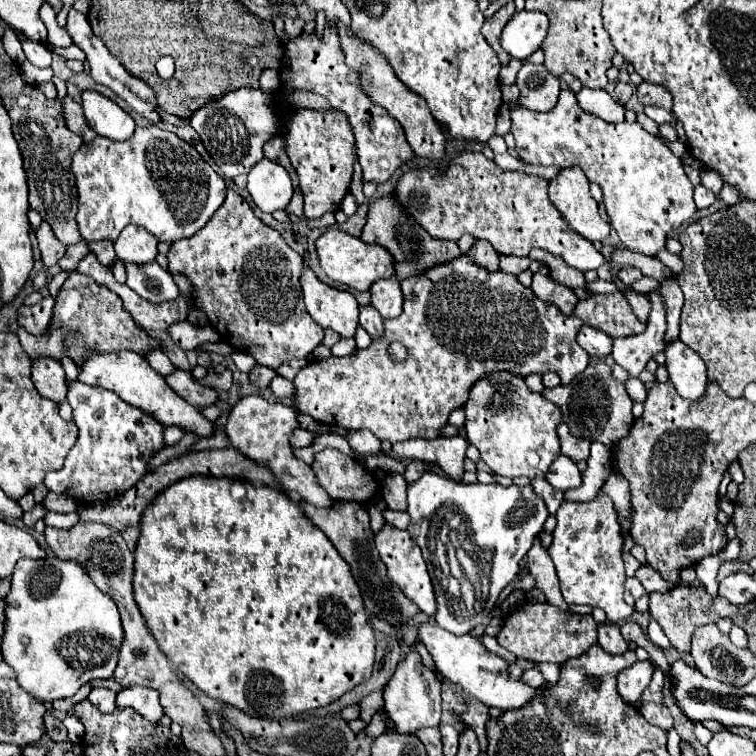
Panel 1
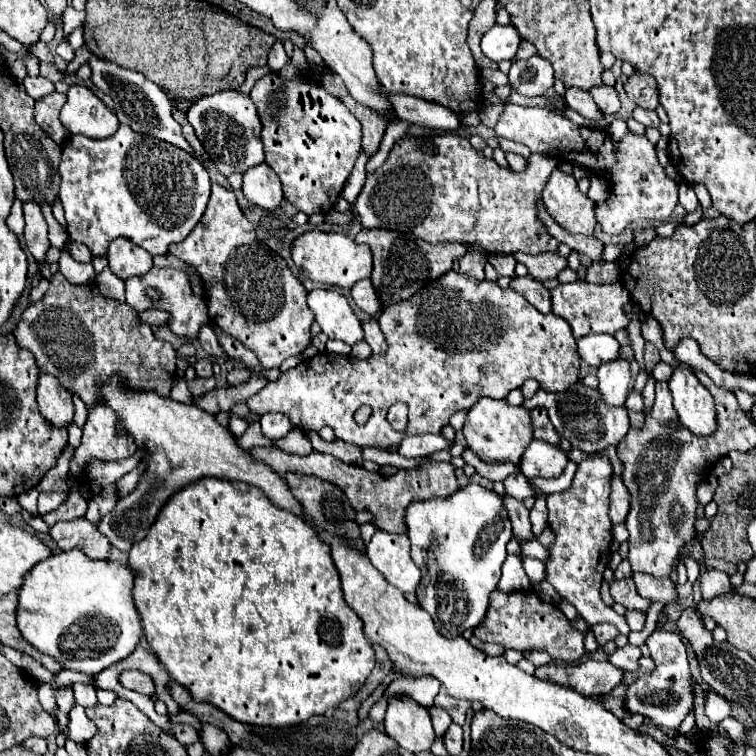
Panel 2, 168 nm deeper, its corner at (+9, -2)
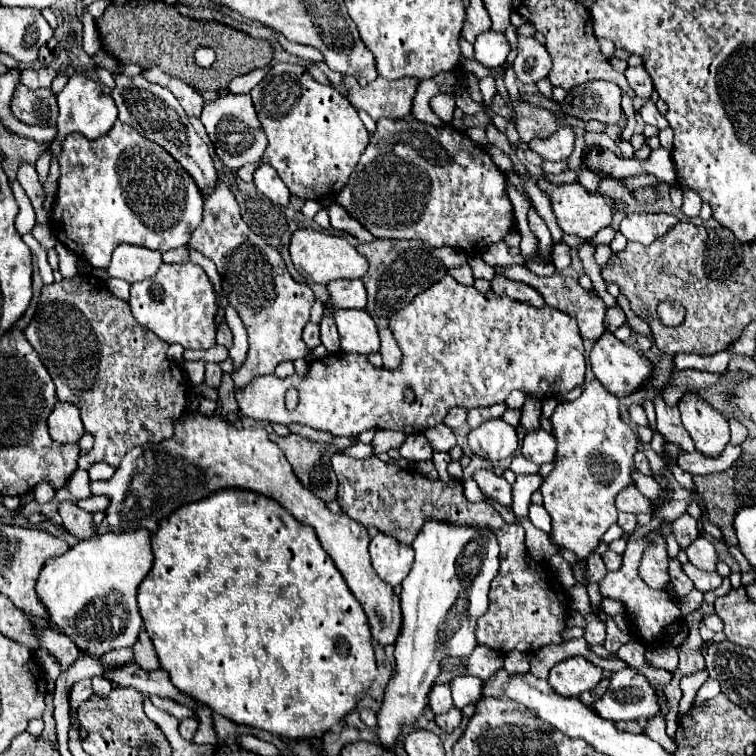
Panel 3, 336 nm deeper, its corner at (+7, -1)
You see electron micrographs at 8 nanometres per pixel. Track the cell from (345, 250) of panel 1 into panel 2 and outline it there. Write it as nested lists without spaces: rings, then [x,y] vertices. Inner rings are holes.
[[[314,229],[300,235],[292,243],[292,259],[306,277],[318,283],[326,283],[330,287],[352,289],[356,281],[366,279],[372,273],[372,251],[368,249],[368,245],[358,245],[346,235],[334,233],[334,231],[324,233],[324,231]]]

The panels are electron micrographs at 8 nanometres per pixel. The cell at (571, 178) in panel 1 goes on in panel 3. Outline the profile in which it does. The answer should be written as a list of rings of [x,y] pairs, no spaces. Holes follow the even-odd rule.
[[[544,178],[538,180],[538,188],[550,194],[550,202],[552,202],[552,210],[558,218],[558,226],[562,228],[564,234],[576,234],[582,240],[586,238],[594,238],[598,230],[606,228],[612,224],[612,204],[598,192],[588,192],[582,184],[574,182],[574,184],[550,184]]]

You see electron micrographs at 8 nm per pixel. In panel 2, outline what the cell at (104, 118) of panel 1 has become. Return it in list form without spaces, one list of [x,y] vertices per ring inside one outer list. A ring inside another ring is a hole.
[[[74,85],[68,91],[68,101],[60,113],[60,121],[74,135],[86,135],[92,139],[108,139],[118,131],[118,117],[88,89]]]

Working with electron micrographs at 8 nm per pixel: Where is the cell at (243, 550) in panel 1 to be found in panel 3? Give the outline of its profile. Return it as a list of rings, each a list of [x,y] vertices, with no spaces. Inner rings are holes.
[[[230,488],[220,490],[200,502],[182,506],[160,522],[158,532],[152,536],[152,554],[154,566],[138,588],[138,608],[144,620],[144,628],[156,648],[160,666],[168,670],[172,684],[186,696],[204,702],[210,710],[226,716],[234,724],[266,730],[286,740],[302,740],[322,738],[332,726],[340,724],[340,720],[354,710],[358,696],[372,686],[376,676],[376,658],[372,638],[368,638],[368,620],[362,612],[362,606],[358,604],[358,600],[354,600],[354,594],[346,588],[342,576],[338,576],[338,568],[334,568],[330,556],[322,552],[322,546],[318,544],[314,532],[310,532],[310,528],[306,528],[304,524],[298,524],[274,500],[256,492]]]

